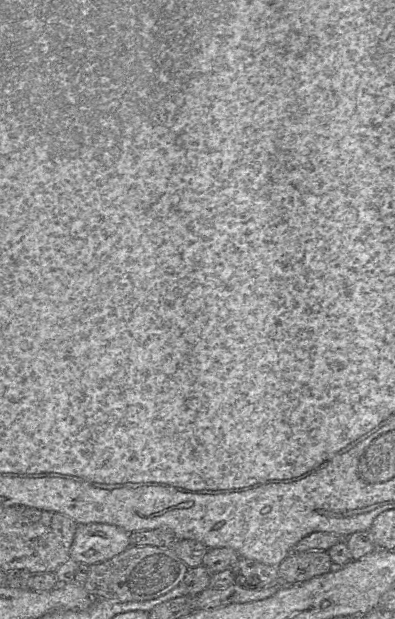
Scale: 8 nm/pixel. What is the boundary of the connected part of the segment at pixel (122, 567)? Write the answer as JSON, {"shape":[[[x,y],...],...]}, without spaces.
{"shape":[[[132,546],[104,562],[91,565],[90,575],[83,587],[94,598],[121,602],[147,601],[166,594],[177,587],[189,567],[174,549],[157,546]]]}

